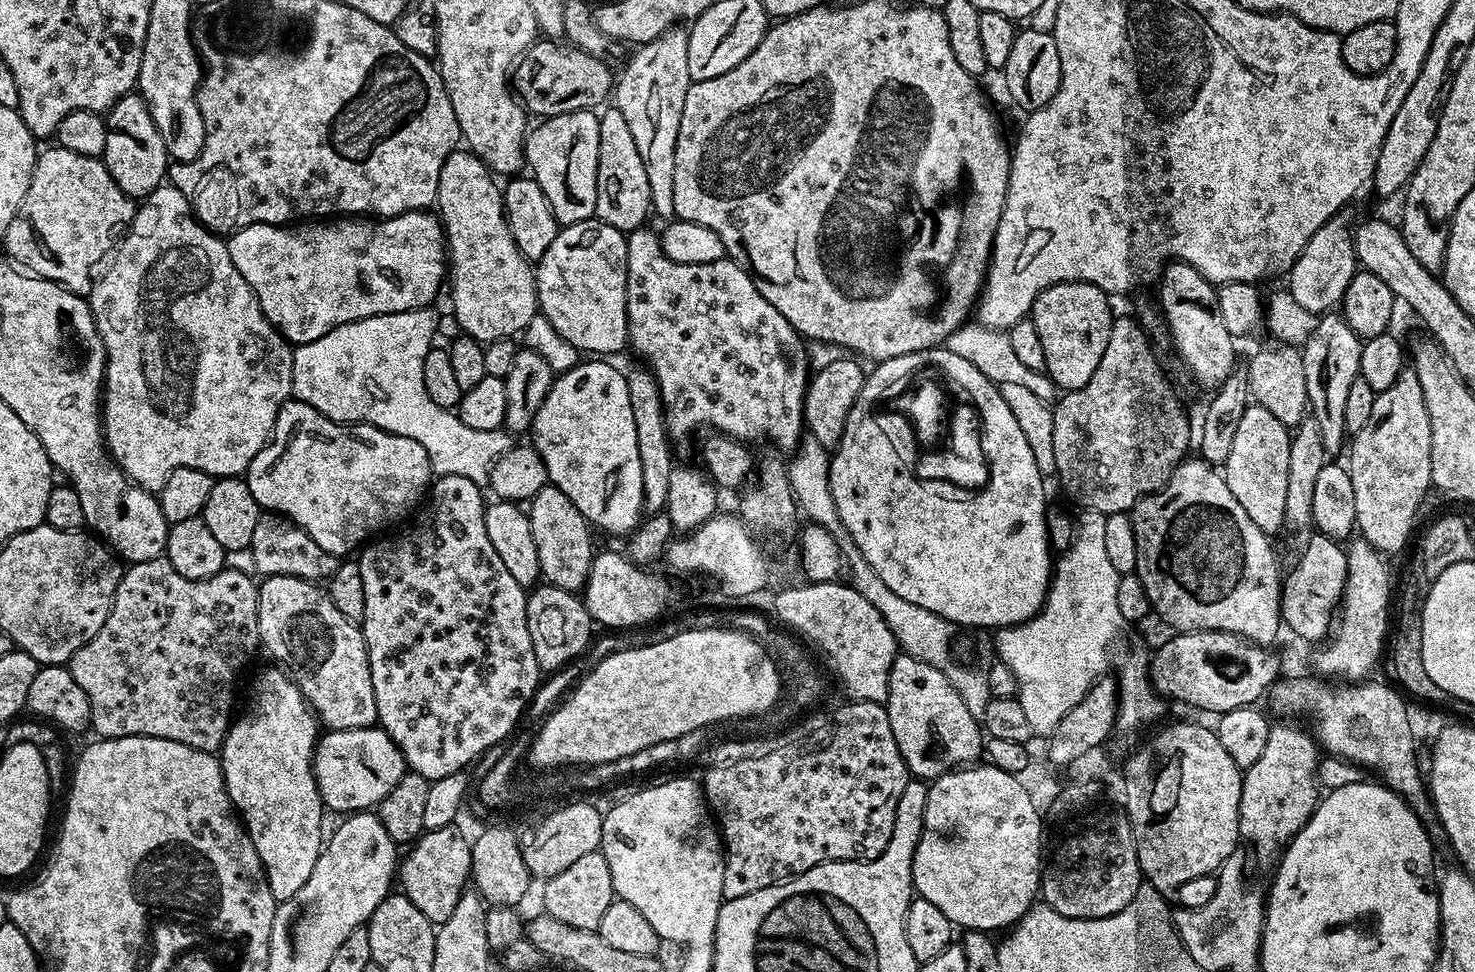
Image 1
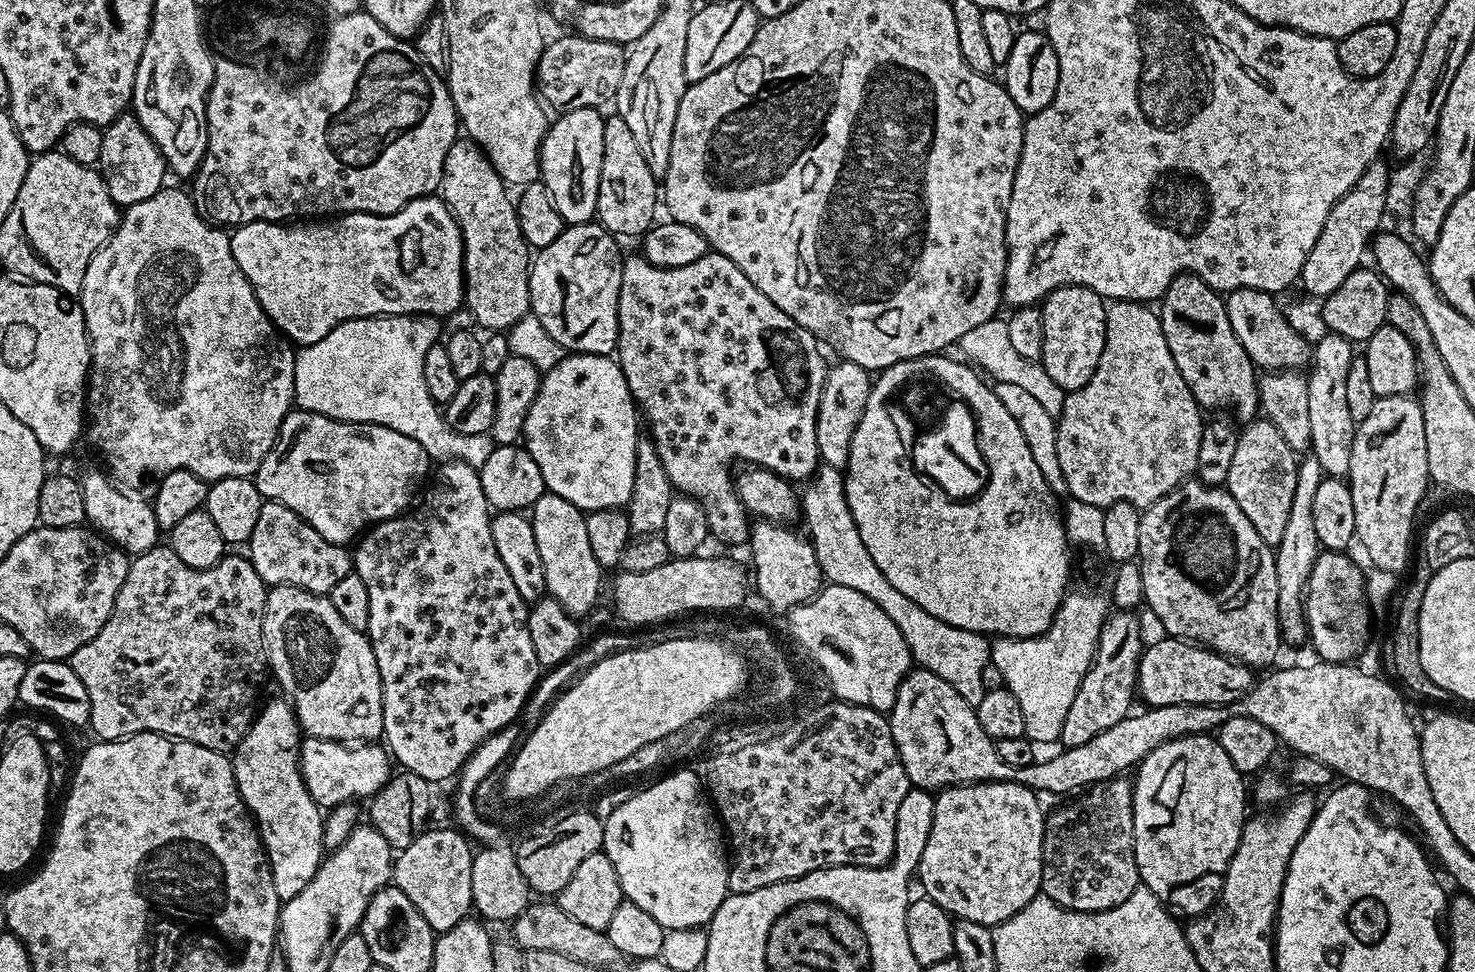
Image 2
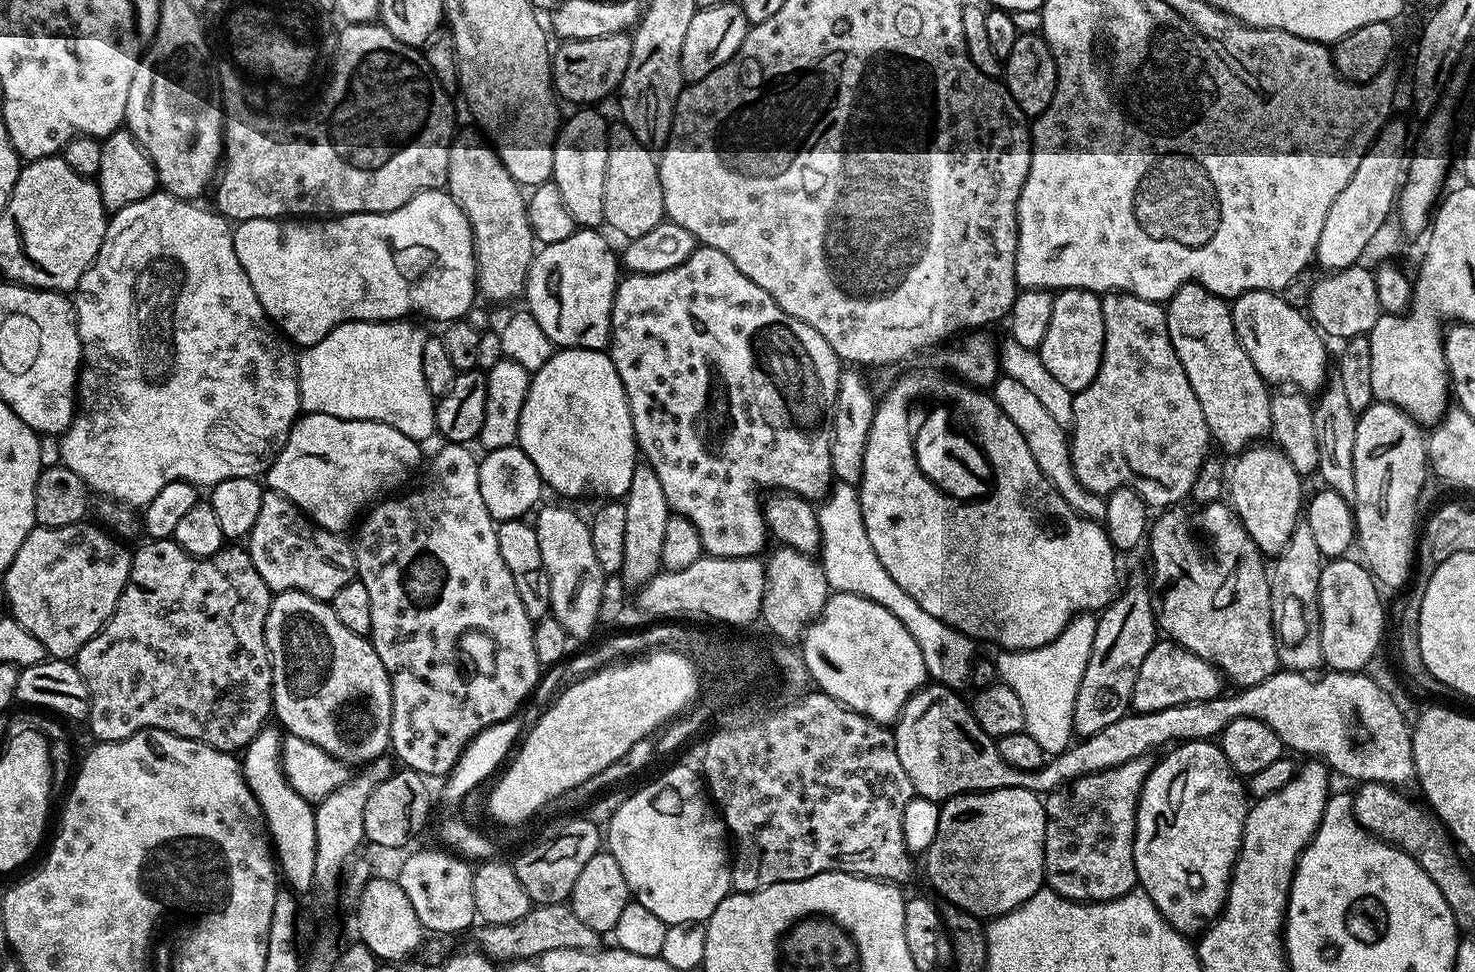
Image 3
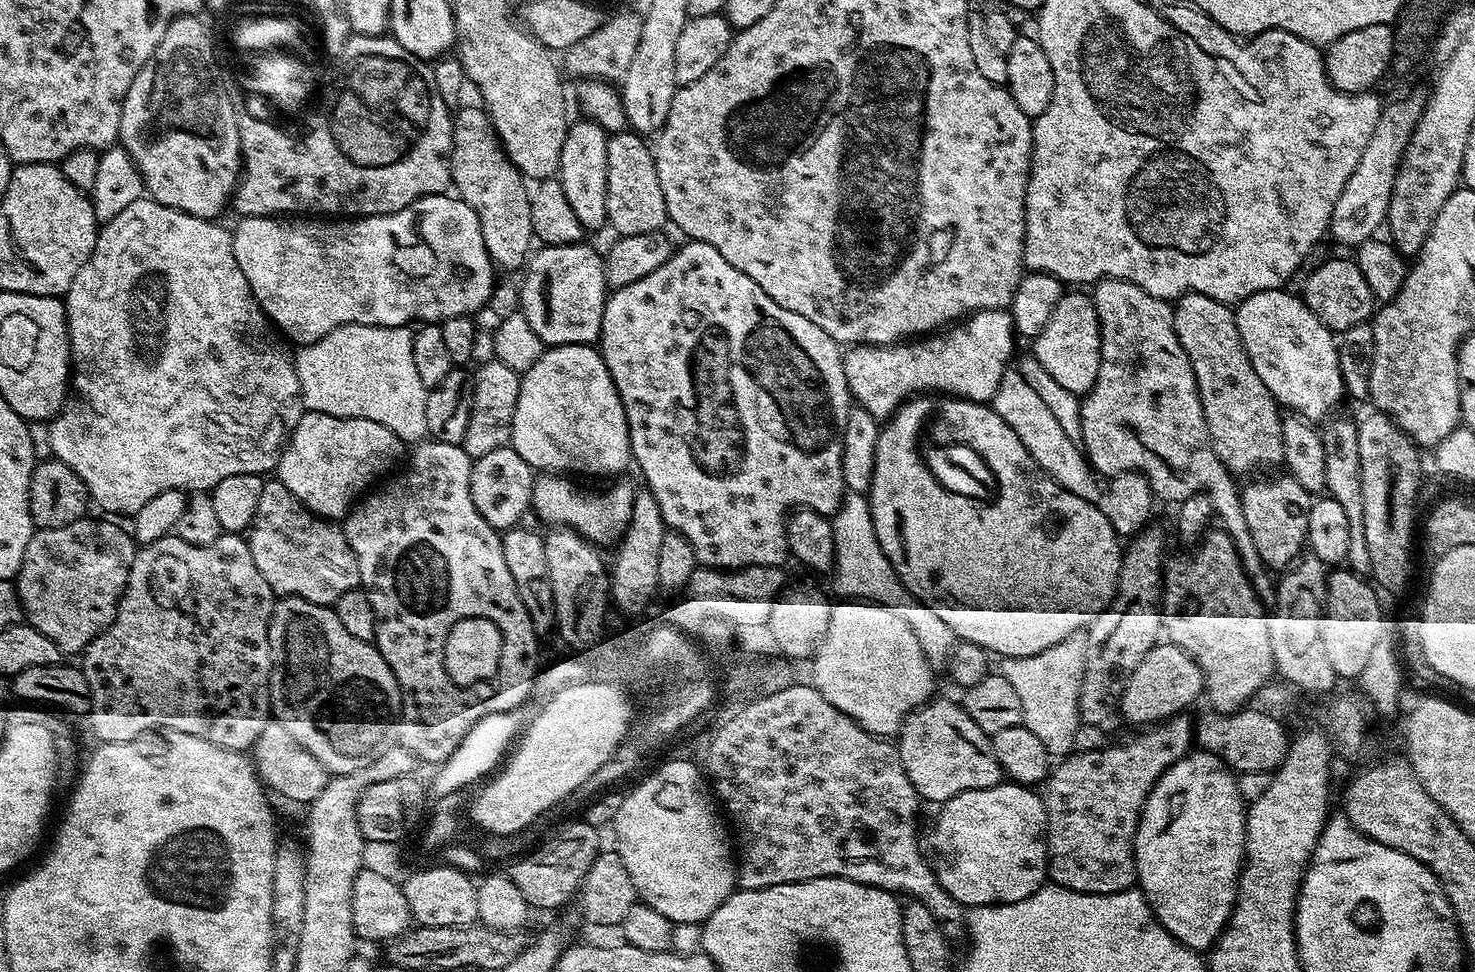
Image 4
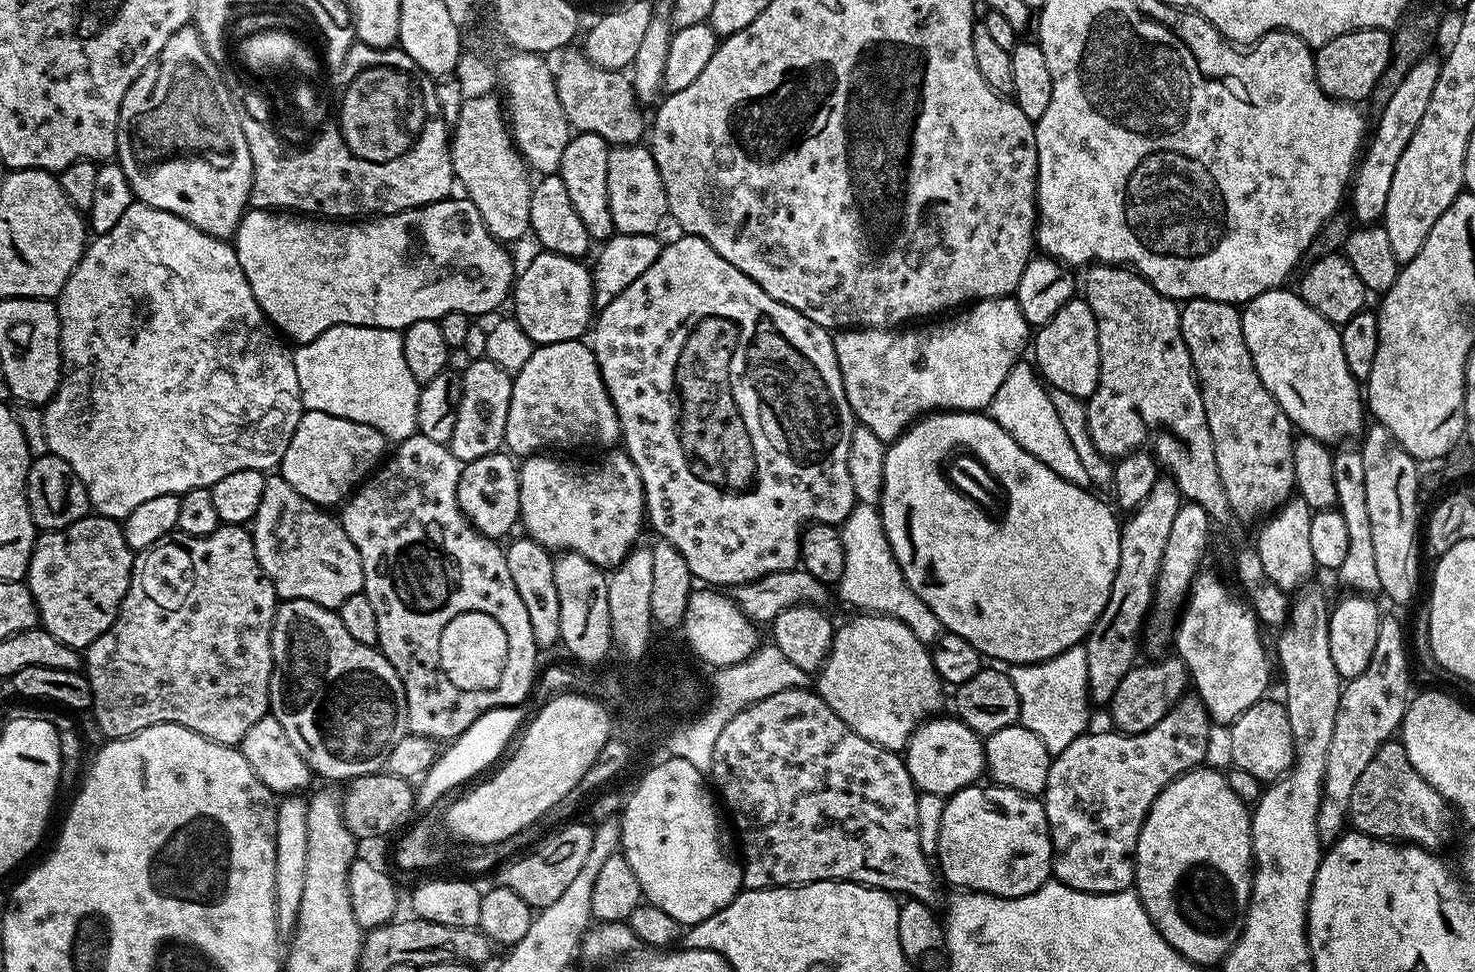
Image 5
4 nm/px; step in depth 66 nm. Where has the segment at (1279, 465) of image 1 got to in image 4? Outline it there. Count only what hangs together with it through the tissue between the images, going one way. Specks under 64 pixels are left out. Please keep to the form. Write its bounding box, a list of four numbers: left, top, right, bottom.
[1240,474,1313,570]

